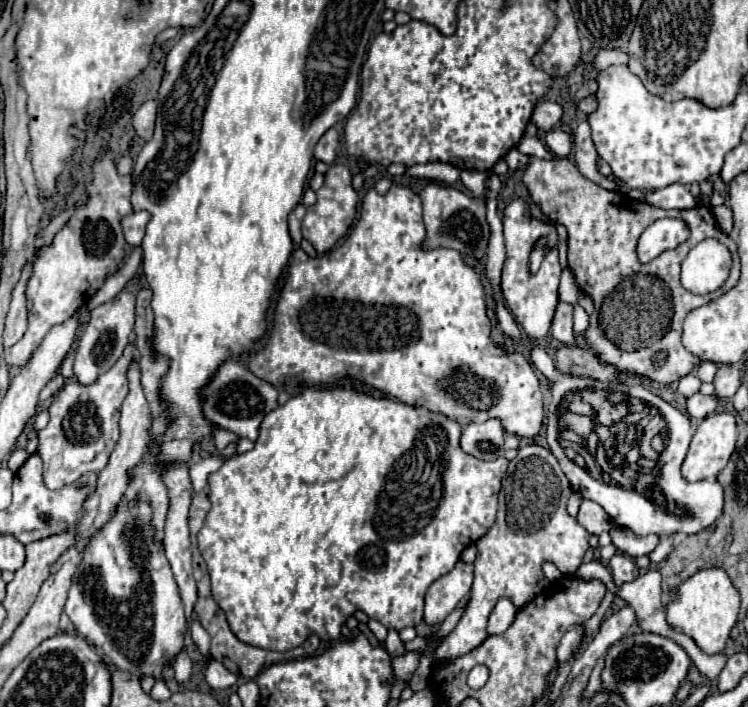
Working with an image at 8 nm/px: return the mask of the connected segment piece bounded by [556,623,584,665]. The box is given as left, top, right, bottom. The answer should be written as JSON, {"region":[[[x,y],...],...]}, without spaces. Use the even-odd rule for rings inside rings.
{"region":[[[578,623],[578,625],[572,625],[564,637],[560,639],[560,645],[556,649],[556,661],[558,665],[566,663],[572,655],[576,655],[580,651],[580,643],[582,643],[582,637],[584,637],[584,625]]]}

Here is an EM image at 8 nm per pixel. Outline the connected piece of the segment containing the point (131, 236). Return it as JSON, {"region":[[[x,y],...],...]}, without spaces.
{"region":[[[138,211],[138,213],[130,213],[126,217],[122,217],[122,233],[128,245],[140,245],[142,237],[144,237],[144,229],[146,223],[150,219],[148,211]]]}

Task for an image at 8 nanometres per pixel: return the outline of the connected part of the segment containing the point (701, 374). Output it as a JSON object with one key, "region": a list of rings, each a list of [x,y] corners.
{"region":[[[702,361],[694,373],[696,373],[696,377],[698,377],[700,381],[704,381],[704,383],[712,383],[712,381],[714,381],[714,373],[716,373],[716,369],[718,369],[718,367],[716,367],[712,361]]]}

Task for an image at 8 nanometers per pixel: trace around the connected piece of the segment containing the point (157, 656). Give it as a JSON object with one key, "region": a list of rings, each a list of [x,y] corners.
{"region":[[[130,499],[122,509],[114,513],[114,517],[94,535],[90,545],[84,551],[84,561],[74,573],[72,587],[68,591],[66,615],[70,617],[74,629],[90,639],[90,643],[102,651],[116,669],[128,671],[130,675],[154,677],[162,679],[162,669],[174,661],[174,657],[182,651],[184,633],[186,633],[186,617],[182,599],[178,595],[178,587],[174,583],[174,575],[170,565],[166,563],[166,555],[162,555],[162,547],[154,543],[154,531],[150,527],[150,505],[138,503]]]}

